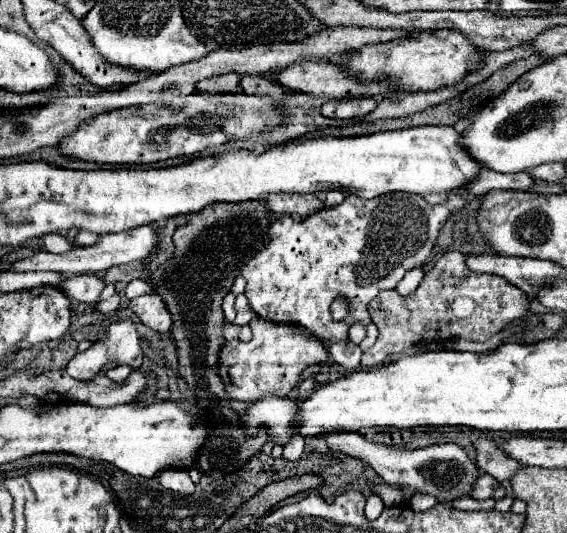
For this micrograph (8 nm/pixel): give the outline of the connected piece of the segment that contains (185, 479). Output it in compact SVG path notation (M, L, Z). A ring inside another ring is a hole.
M169 468L165 472L159 472L159 482L163 488L169 488L179 494L191 494L195 490L189 470L185 470L185 468Z

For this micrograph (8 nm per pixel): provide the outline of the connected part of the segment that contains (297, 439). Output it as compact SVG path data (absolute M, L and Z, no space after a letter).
M293 424L291 428L293 428L293 432L291 432L289 442L283 446L283 456L287 460L297 460L303 452L303 436L297 432L297 424Z

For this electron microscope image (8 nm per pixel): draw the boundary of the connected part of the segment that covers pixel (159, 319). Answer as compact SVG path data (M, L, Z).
M157 294L139 296L129 302L129 308L145 326L153 328L155 332L169 332L171 316L169 316L169 310L165 308L165 302L161 300L161 296L157 296Z

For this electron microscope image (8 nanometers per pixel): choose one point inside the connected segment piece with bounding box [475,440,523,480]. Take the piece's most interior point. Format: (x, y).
(489, 459)

